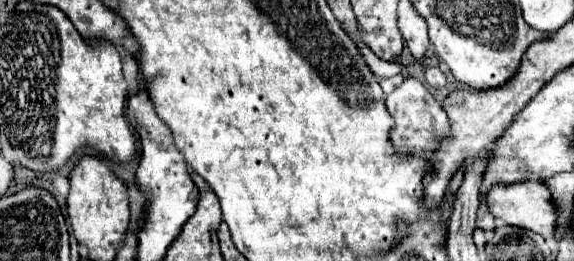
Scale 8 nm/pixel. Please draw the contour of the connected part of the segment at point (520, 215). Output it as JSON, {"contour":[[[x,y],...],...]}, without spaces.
{"contour":[[[523,181],[517,185],[503,185],[503,187],[493,187],[489,191],[489,209],[495,213],[497,219],[501,219],[505,225],[513,225],[519,229],[529,229],[535,231],[543,237],[553,237],[557,229],[557,207],[551,197],[551,191],[545,183],[541,181]]]}

